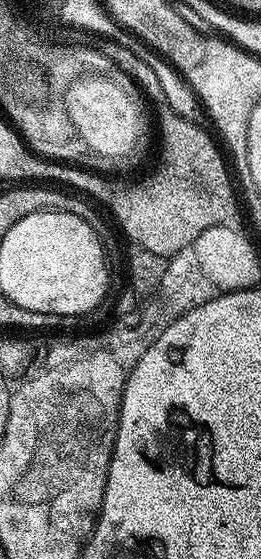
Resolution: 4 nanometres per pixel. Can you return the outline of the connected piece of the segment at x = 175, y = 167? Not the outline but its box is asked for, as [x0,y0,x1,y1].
[18,102,239,258]

